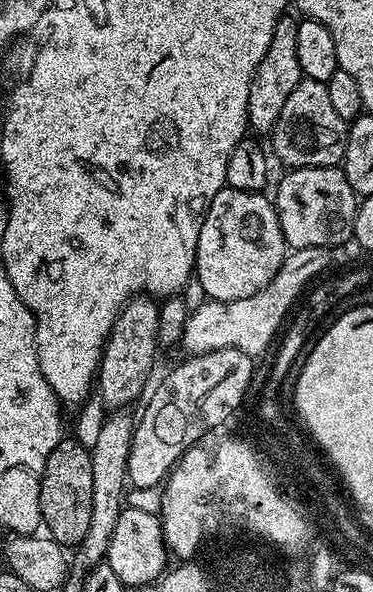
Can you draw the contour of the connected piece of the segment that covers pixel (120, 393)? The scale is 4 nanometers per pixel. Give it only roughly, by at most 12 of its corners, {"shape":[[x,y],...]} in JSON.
{"shape":[[150,296],[122,305],[106,337],[96,394],[106,408],[143,397],[160,350]]}

